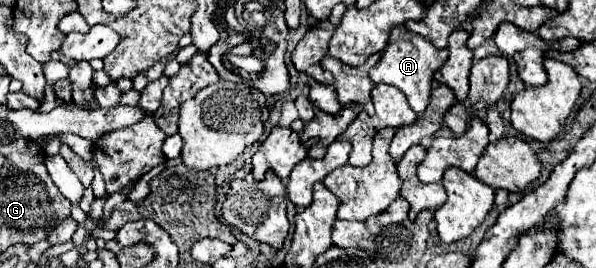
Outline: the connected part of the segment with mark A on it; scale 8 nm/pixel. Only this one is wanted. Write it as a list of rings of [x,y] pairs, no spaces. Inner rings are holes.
[[[395,26],[389,38],[389,44],[383,50],[381,60],[369,70],[369,78],[375,84],[391,84],[399,88],[407,96],[409,106],[421,116],[429,104],[429,96],[433,90],[433,74],[445,64],[445,60],[447,60],[445,48],[439,50],[427,38],[421,38],[409,32],[405,26]]]

